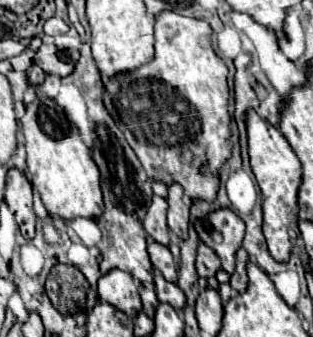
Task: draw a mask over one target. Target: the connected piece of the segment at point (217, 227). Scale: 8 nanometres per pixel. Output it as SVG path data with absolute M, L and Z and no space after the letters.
M216 210L208 216L212 232L202 232L204 244L212 246L220 256L222 268L232 274L236 268L236 252L242 246L244 222L232 210Z

